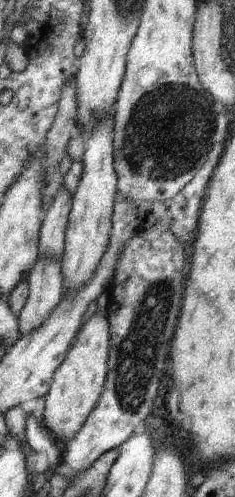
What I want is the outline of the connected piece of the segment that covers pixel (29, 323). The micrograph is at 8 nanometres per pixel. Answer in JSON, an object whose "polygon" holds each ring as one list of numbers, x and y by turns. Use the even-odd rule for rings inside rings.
{"polygon":[[38,256,28,278,29,294,23,310,16,316,20,336,37,330,57,308,63,297,63,274,61,260]]}

